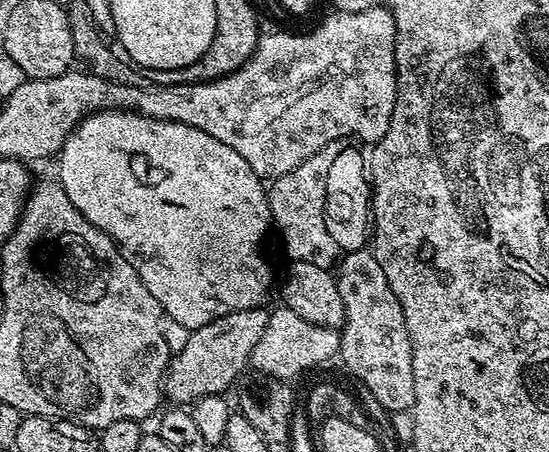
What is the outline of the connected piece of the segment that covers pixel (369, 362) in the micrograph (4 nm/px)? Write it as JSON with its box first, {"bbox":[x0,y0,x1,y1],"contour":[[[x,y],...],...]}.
{"bbox":[335,249,414,412],"contour":[[[371,249],[350,251],[341,257],[335,276],[344,305],[339,361],[344,361],[345,368],[368,389],[369,396],[386,412],[411,410],[414,404],[414,368],[410,332],[406,332],[406,316],[402,316],[402,304],[398,304],[398,296],[394,296],[390,284],[386,284],[386,272],[382,272],[382,264],[374,260]]]}

